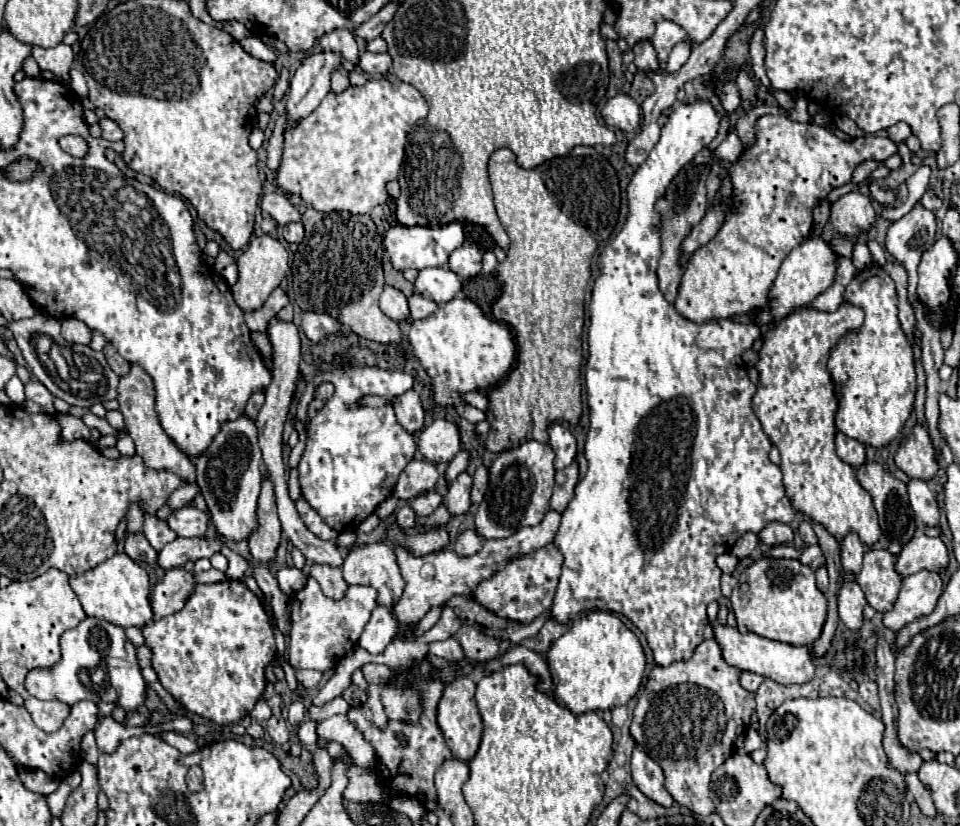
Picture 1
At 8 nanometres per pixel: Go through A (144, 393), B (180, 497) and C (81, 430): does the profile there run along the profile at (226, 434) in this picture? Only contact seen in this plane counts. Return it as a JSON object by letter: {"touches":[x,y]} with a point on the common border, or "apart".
{"A":{"touches":[194,470]},"B":{"touches":[198,485]},"C":"apart"}

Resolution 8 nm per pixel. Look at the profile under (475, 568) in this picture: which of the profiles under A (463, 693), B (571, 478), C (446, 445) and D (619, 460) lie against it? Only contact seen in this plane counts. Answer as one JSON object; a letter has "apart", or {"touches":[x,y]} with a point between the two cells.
{"A":"apart","B":{"touches":[555,510]},"C":"apart","D":{"touches":[558,528]}}

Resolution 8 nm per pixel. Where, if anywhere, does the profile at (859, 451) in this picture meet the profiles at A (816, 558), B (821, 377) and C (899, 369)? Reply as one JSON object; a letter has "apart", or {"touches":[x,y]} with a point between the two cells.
{"A":"apart","B":{"touches":[839,456]},"C":{"touches":[853,438]}}

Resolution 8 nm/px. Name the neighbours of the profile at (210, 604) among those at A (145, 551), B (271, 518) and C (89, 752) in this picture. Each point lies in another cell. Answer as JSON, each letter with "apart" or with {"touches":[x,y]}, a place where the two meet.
{"A":"apart","B":"apart","C":"apart"}

